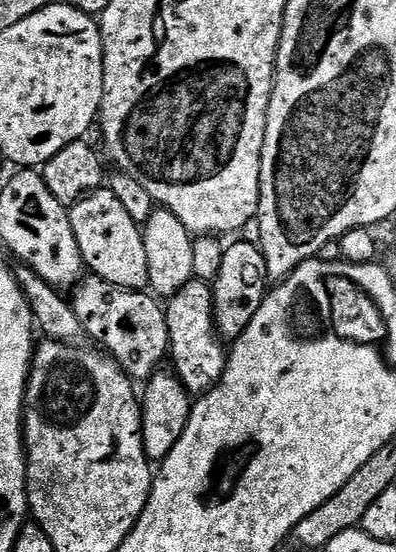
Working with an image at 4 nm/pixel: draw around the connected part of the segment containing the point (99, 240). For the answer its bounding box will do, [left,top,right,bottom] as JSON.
[71,191,148,290]

